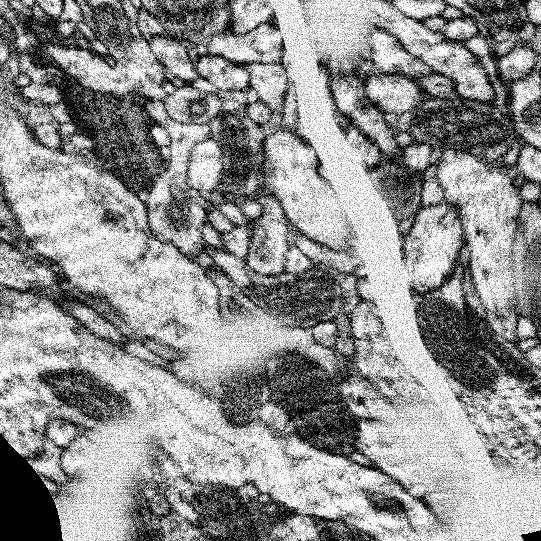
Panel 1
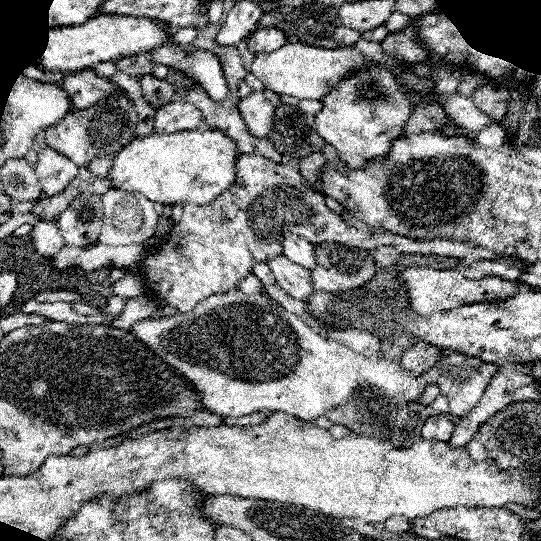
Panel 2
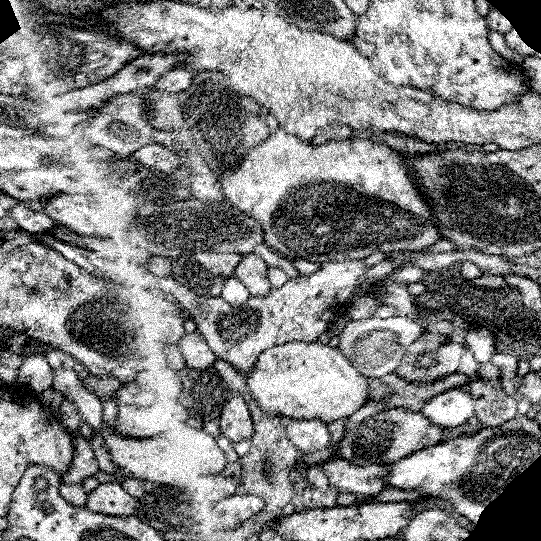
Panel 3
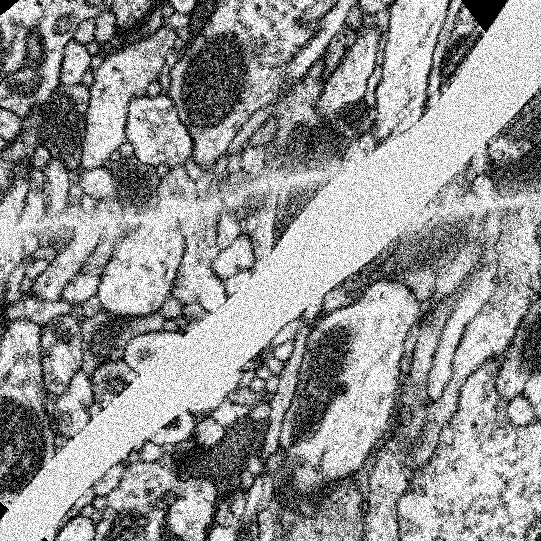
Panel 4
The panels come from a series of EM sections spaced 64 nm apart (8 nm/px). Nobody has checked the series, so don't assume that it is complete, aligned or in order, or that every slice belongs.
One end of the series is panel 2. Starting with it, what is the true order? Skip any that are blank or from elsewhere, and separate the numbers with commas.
2, 3, 4, 1

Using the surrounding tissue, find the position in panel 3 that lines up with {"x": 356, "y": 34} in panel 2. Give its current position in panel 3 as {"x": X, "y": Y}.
{"x": 123, "y": 484}

